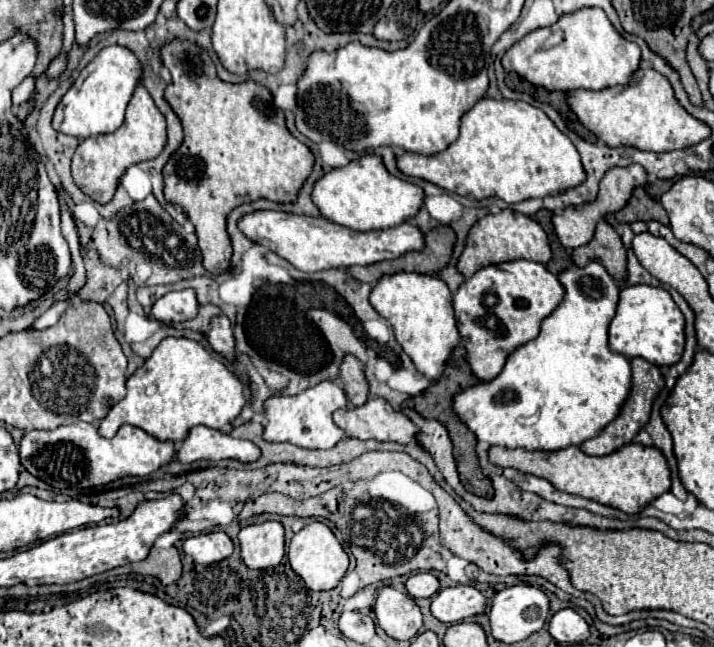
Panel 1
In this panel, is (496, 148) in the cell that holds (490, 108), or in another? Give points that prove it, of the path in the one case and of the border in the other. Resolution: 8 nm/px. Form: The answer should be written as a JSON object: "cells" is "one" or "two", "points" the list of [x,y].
{"cells":"one","points":[[497,128]]}

